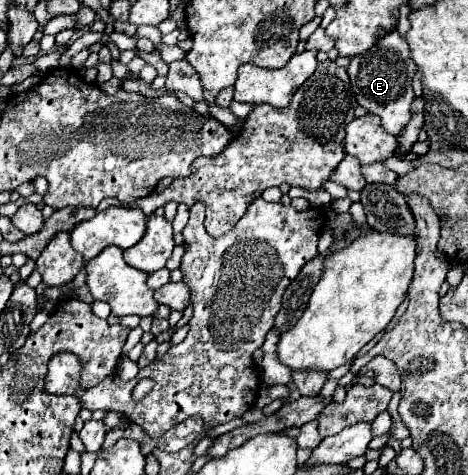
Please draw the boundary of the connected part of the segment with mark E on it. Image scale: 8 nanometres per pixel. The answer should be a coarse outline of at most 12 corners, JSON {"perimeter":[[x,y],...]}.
{"perimeter":[[396,29],[352,57],[352,91],[400,135],[416,65]]}

